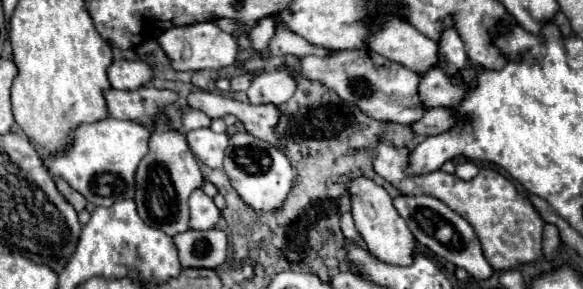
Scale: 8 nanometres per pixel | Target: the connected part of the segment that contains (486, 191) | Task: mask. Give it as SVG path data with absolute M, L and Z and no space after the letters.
M378 141L376 153L374 153L374 171L386 179L388 183L394 183L394 187L404 195L430 195L446 203L452 211L456 211L460 217L464 217L476 231L486 261L492 265L494 271L506 271L512 269L518 263L530 263L536 261L542 255L542 229L544 221L532 207L532 203L522 197L516 187L494 169L480 169L480 173L470 179L462 181L456 175L434 171L426 175L408 175L408 147L394 147L386 141Z

